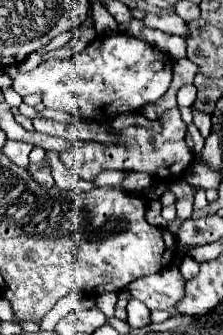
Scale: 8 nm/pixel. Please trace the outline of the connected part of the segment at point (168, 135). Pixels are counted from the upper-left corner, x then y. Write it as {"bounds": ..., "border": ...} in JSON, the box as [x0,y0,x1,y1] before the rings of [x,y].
{"bounds":[60,108,194,182],"border":[[[172,108],[168,112],[164,112],[164,116],[160,118],[164,130],[162,132],[150,132],[146,128],[126,128],[126,130],[120,130],[120,136],[124,138],[124,146],[110,146],[110,144],[100,144],[100,142],[76,142],[70,150],[64,150],[60,152],[60,160],[64,162],[64,166],[88,180],[88,182],[94,182],[96,176],[104,170],[138,170],[138,172],[148,172],[148,174],[154,174],[156,178],[162,178],[162,180],[178,180],[184,176],[186,168],[192,164],[194,160],[194,154],[190,152],[190,148],[186,146],[186,124],[184,120],[180,118],[180,112],[178,108]]]}

